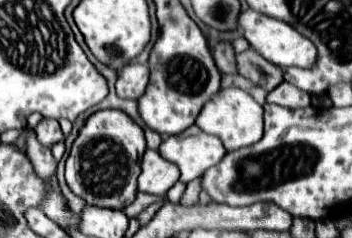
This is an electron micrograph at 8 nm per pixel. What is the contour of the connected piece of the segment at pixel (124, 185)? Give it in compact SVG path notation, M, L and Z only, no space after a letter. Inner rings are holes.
M102 109L92 113L78 137L72 143L66 159L66 183L88 205L106 209L124 209L136 197L136 179L140 175L140 161L146 149L144 131L122 111Z

